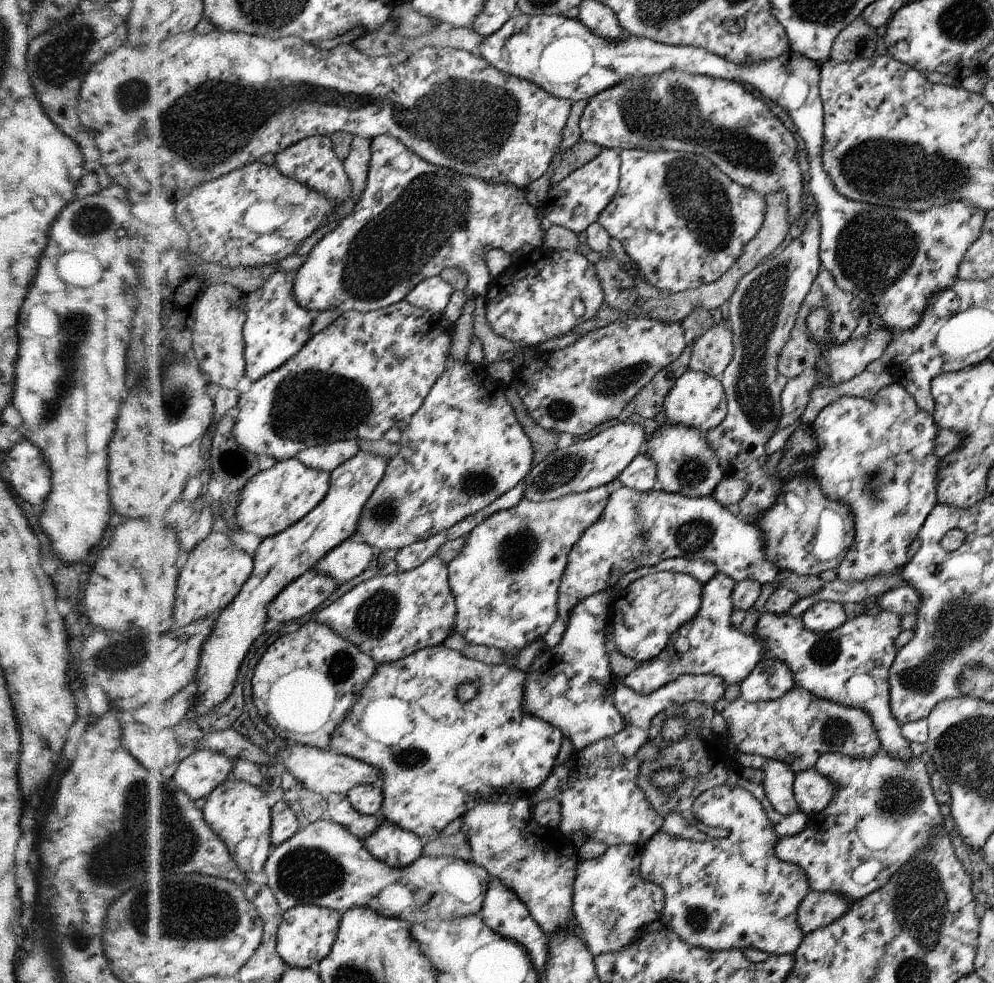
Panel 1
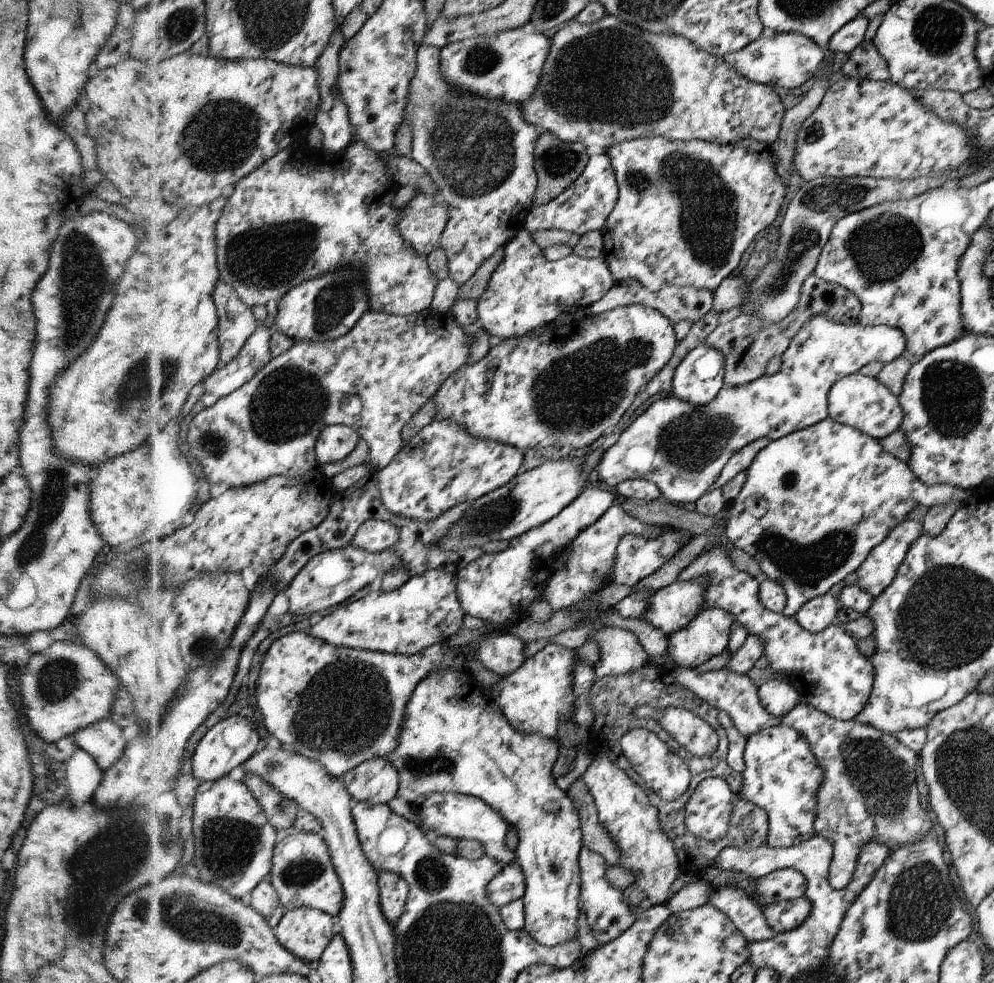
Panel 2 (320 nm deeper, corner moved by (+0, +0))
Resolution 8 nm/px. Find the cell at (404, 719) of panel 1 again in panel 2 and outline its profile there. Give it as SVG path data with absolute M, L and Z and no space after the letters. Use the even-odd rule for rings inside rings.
M444 669L437 671L436 673L430 673L428 677L422 680L417 686L408 706L406 712L406 722L401 730L401 738L399 739L399 745L397 750L388 758L392 759L398 767L400 774L400 790L398 797L406 802L410 803L418 797L428 797L434 793L448 794L462 793L463 795L472 795L478 799L483 799L486 803L489 803L498 814L505 819L509 826L516 829L518 835L518 842L516 845L515 860L521 864L521 867L526 874L526 894L523 902L525 903L525 931L528 931L534 939L537 939L539 943L544 946L553 947L561 945L563 942L571 941L576 932L578 932L579 926L578 914L580 914L580 908L578 908L578 896L581 896L580 892L580 875L581 870L578 870L580 859L578 858L578 852L581 852L582 848L582 836L580 836L581 824L578 824L578 810L577 805L573 799L568 798L568 792L563 791L556 783L553 774L553 766L558 758L558 742L553 741L543 736L519 733L517 730L510 726L510 723L506 720L505 715L502 714L501 707L497 705L490 693L489 688L484 688L476 682L471 672L468 670L455 670L455 669ZM548 802L556 802L556 804L566 804L566 812L552 812L552 818L548 814L544 814L544 804Z

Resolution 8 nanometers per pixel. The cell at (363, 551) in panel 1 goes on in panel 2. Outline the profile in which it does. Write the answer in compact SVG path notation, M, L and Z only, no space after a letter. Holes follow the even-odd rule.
M384 520L366 521L354 538L353 544L367 551L382 552L398 544L399 526Z

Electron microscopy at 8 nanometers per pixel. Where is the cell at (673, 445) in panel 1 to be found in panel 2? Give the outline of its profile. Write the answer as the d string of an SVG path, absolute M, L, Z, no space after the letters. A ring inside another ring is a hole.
M818 315L813 321L807 321L789 348L781 354L782 365L775 374L757 378L745 385L724 387L713 401L702 406L678 398L674 394L654 401L646 411L640 413L620 437L604 452L595 466L594 480L600 486L615 491L621 482L646 479L657 483L661 494L677 505L692 504L700 500L712 489L717 478L734 454L746 445L758 439L769 438L776 441L790 433L807 429L829 417L829 393L833 386L852 373L858 373L869 362L880 361L884 364L901 356L908 348L905 334L888 325L864 326L860 322L840 324L828 316Z

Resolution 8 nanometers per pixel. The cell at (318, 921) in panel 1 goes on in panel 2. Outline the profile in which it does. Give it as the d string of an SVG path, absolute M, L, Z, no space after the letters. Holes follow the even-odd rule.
M312 907L290 909L276 928L281 943L300 958L321 962L336 936L334 915Z

